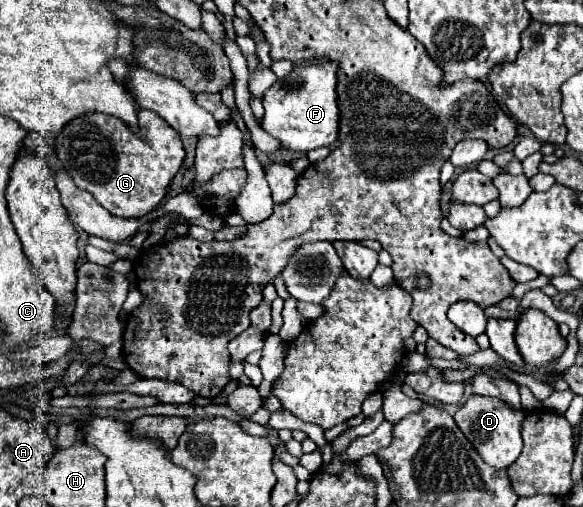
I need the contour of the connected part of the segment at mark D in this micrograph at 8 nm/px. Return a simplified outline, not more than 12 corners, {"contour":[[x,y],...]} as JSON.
{"contour":[[471,395],[455,423],[487,465],[521,453],[523,409]]}

